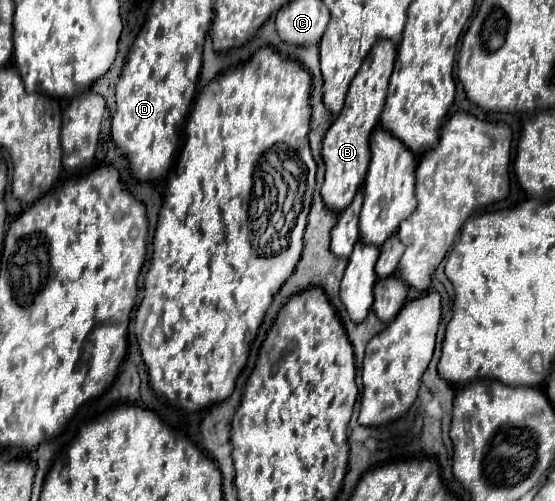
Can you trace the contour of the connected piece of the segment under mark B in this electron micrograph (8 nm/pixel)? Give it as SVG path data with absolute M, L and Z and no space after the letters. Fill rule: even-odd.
M379 41L375 49L371 49L369 57L365 57L359 73L351 81L345 105L341 115L329 127L329 133L323 141L323 161L325 161L325 183L321 189L323 203L331 211L343 211L351 205L357 189L363 185L371 151L369 151L369 137L377 127L377 117L385 105L389 77L395 63L395 47L391 41Z

